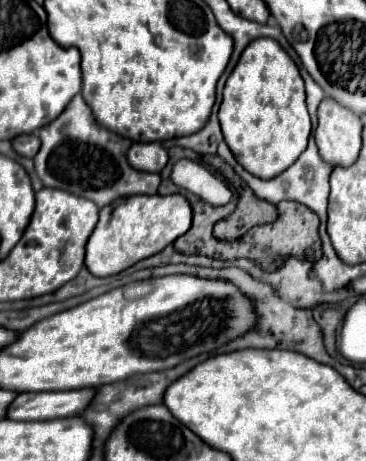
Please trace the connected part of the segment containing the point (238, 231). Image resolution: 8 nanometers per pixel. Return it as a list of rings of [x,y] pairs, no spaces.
[[[204,156],[204,162],[214,166],[226,180],[230,180],[230,184],[236,190],[240,190],[236,210],[228,218],[214,224],[214,236],[216,238],[236,240],[236,238],[244,236],[250,228],[254,228],[258,224],[274,222],[278,218],[278,208],[266,200],[256,198],[254,192],[250,192],[250,188],[246,186],[246,182],[242,178],[238,178],[236,172],[220,156]]]

